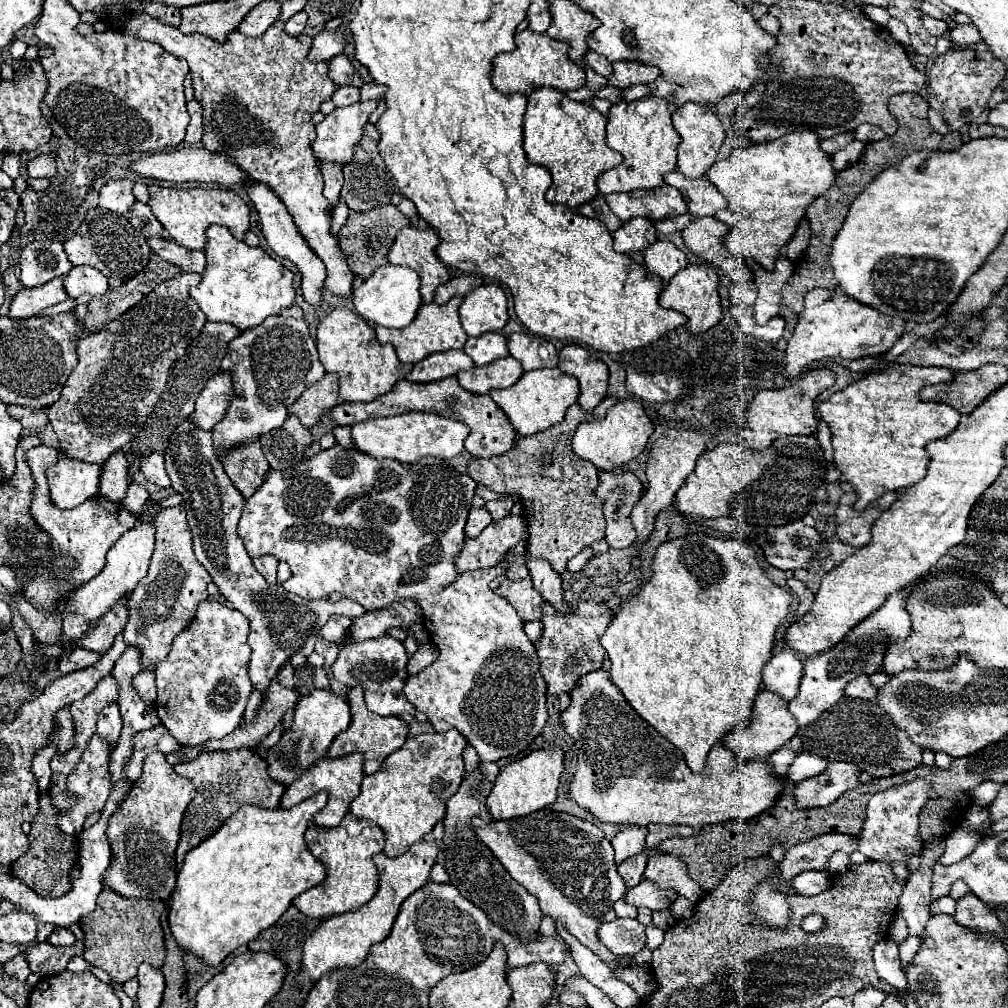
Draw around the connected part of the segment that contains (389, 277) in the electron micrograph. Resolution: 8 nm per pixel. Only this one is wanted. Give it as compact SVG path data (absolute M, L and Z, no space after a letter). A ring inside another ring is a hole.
M400 265L380 267L354 291L356 313L374 325L392 327L392 329L408 327L422 305L418 287L420 287L420 279L410 267L400 267Z

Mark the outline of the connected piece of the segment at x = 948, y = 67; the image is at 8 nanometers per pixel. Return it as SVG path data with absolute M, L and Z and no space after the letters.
M954 49L944 55L936 55L928 65L928 121L938 133L960 131L986 111L992 91L1004 79L1004 65L986 51L986 59L976 57L974 49Z

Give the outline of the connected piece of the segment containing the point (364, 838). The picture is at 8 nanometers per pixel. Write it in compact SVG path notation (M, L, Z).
M348 813L342 823L332 829L310 825L304 833L304 841L310 853L326 867L326 879L292 901L302 915L326 919L330 915L354 911L370 901L378 887L378 871L372 863L372 855L380 853L384 847L384 833L380 827L376 827L376 823L368 819L356 819Z

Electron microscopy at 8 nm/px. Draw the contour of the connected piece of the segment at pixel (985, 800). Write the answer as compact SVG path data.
M985 781L973 789L971 803L979 807L987 807L998 795L1001 784L994 781Z

